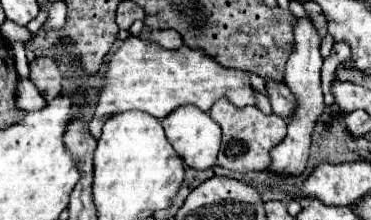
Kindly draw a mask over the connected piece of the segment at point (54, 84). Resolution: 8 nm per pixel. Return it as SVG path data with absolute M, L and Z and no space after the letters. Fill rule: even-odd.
M37 57L35 61L29 63L29 67L31 67L29 79L41 91L45 101L51 101L51 99L61 95L63 77L59 73L59 67L57 67L55 59L51 59L51 57Z

